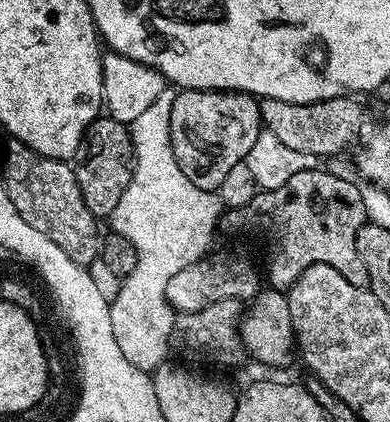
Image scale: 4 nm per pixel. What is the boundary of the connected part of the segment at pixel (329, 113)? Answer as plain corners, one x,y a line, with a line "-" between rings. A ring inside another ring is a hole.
346,95
317,103
260,99
260,122
263,130
274,133
278,141
282,141
289,149
298,149
298,153
310,153
317,157
340,157
348,153
344,151
351,152
366,135
364,122
368,115
358,100
359,98

